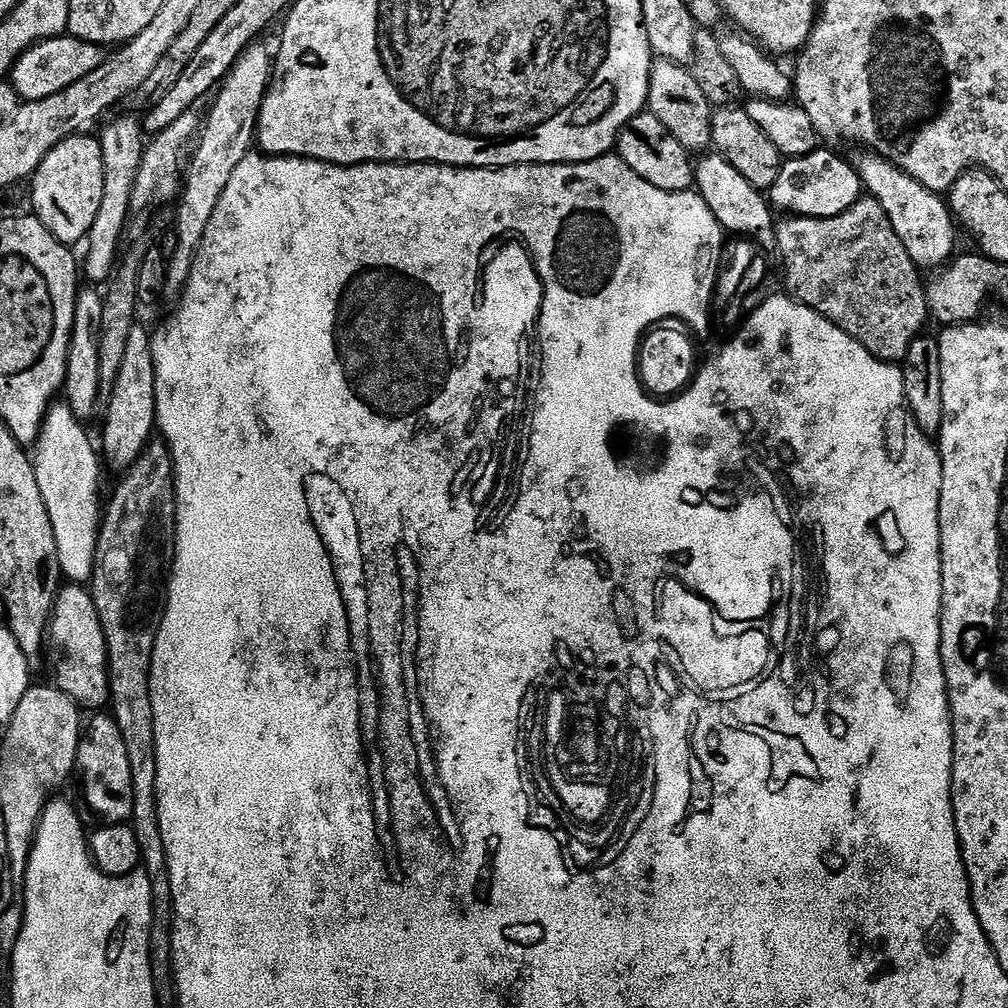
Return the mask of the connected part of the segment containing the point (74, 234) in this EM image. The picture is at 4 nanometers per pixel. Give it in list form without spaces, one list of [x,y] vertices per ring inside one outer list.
[[[92,134],[67,136],[61,144],[54,146],[31,177],[31,211],[63,244],[76,246],[83,241],[98,218],[98,206],[102,206],[104,167],[102,146]]]

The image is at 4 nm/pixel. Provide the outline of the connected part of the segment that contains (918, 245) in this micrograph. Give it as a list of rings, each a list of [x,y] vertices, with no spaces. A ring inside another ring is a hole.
[[[867,150],[861,153],[858,171],[863,191],[871,199],[877,200],[882,210],[886,210],[886,218],[890,218],[894,234],[898,234],[902,246],[906,246],[906,254],[910,254],[916,267],[921,270],[939,270],[945,267],[957,251],[956,232],[958,233],[957,221],[945,197],[922,186],[922,182],[910,178],[910,174],[906,174],[876,153]]]

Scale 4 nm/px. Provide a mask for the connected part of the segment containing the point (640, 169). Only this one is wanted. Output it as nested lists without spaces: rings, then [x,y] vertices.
[[[650,111],[640,112],[630,118],[626,126],[622,126],[622,130],[616,135],[614,152],[622,162],[626,162],[626,166],[630,166],[630,170],[634,170],[634,174],[638,174],[638,178],[650,182],[650,186],[658,186],[658,190],[686,192],[693,187],[693,157],[684,149],[682,142],[678,142],[678,138],[674,138],[674,134],[670,134],[670,130],[666,130],[666,126],[662,126],[662,122],[658,122],[658,118],[654,118]]]

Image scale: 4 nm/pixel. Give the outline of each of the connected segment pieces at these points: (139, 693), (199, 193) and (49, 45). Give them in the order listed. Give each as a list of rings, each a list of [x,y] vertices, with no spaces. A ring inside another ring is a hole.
[[[163,442],[149,443],[121,476],[124,477],[120,485],[113,490],[109,500],[107,497],[102,512],[90,591],[102,622],[102,634],[106,638],[110,714],[122,732],[122,742],[126,744],[126,755],[130,758],[134,792],[130,827],[134,830],[134,838],[138,838],[143,875],[150,878],[152,979],[156,982],[156,999],[161,1005],[168,1006],[174,1000],[174,984],[170,979],[172,891],[156,801],[154,710],[150,698],[152,651],[164,614],[166,581],[176,546],[176,479],[172,473],[172,455],[168,453],[168,445]]]
[[[253,42],[241,54],[234,66],[224,76],[215,93],[216,101],[208,112],[208,120],[203,121],[198,139],[190,152],[186,164],[186,175],[182,180],[182,191],[178,196],[176,208],[176,225],[178,246],[172,257],[167,259],[165,293],[172,298],[179,297],[188,281],[188,274],[196,257],[198,246],[202,242],[202,234],[210,224],[214,214],[214,206],[218,206],[218,198],[222,198],[222,190],[226,190],[226,182],[230,174],[238,168],[238,162],[250,155],[256,140],[256,124],[260,120],[260,107],[268,83],[272,80],[274,56],[264,42]]]
[[[71,34],[55,36],[41,40],[21,54],[10,73],[10,83],[21,101],[50,98],[54,94],[65,92],[70,86],[74,86],[74,82],[82,82],[86,74],[94,74],[94,70],[98,70],[105,59],[106,52],[101,45],[80,40]]]

